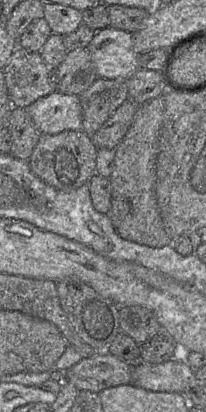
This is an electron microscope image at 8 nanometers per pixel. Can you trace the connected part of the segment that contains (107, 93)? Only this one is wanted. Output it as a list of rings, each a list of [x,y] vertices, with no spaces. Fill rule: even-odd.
[[[98,77],[79,99],[83,112],[82,131],[92,136],[129,99],[127,82]]]

